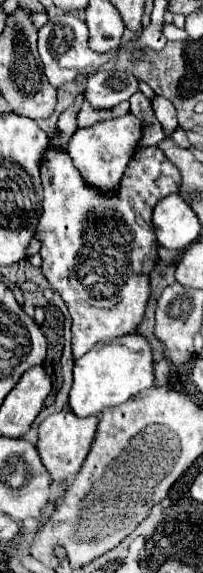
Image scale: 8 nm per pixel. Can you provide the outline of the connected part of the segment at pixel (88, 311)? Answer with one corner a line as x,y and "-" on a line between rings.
49,147
41,163
45,187
43,215
35,239
41,243
41,271
65,301
73,319
73,357
83,357
95,343
133,333
151,297
151,271
159,259
151,215
157,201
177,193
179,169
159,147
137,149
115,191
101,193
87,185
63,149

